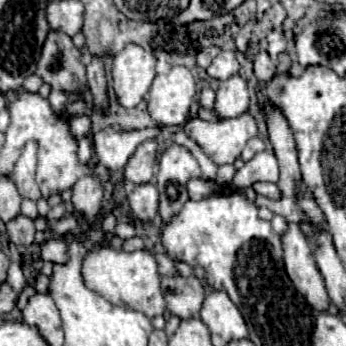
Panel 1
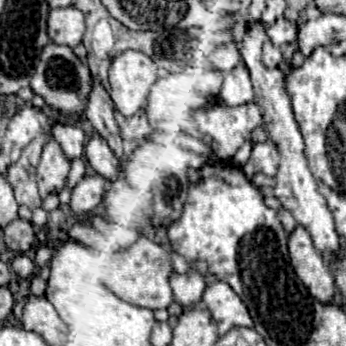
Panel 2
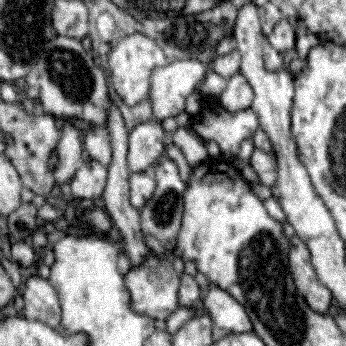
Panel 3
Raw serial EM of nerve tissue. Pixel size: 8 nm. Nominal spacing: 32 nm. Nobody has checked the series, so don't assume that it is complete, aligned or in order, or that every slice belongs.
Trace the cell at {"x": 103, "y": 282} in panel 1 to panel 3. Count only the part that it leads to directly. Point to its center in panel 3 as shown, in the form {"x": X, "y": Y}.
{"x": 154, "y": 288}

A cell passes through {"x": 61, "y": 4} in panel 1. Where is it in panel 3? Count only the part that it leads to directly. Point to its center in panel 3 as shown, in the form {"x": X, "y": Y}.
{"x": 70, "y": 20}

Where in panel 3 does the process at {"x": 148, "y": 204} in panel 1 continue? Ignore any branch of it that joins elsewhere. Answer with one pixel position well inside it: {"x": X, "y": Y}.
{"x": 143, "y": 185}

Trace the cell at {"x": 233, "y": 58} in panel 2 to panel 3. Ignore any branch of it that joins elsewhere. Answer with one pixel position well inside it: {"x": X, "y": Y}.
{"x": 228, "y": 64}

